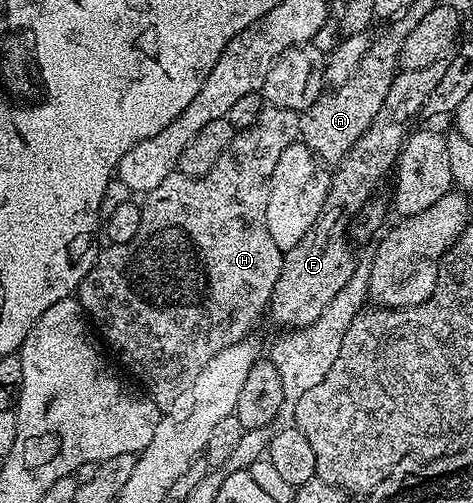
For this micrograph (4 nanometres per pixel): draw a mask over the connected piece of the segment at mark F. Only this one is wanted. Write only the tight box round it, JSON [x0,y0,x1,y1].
[269,58,448,328]

